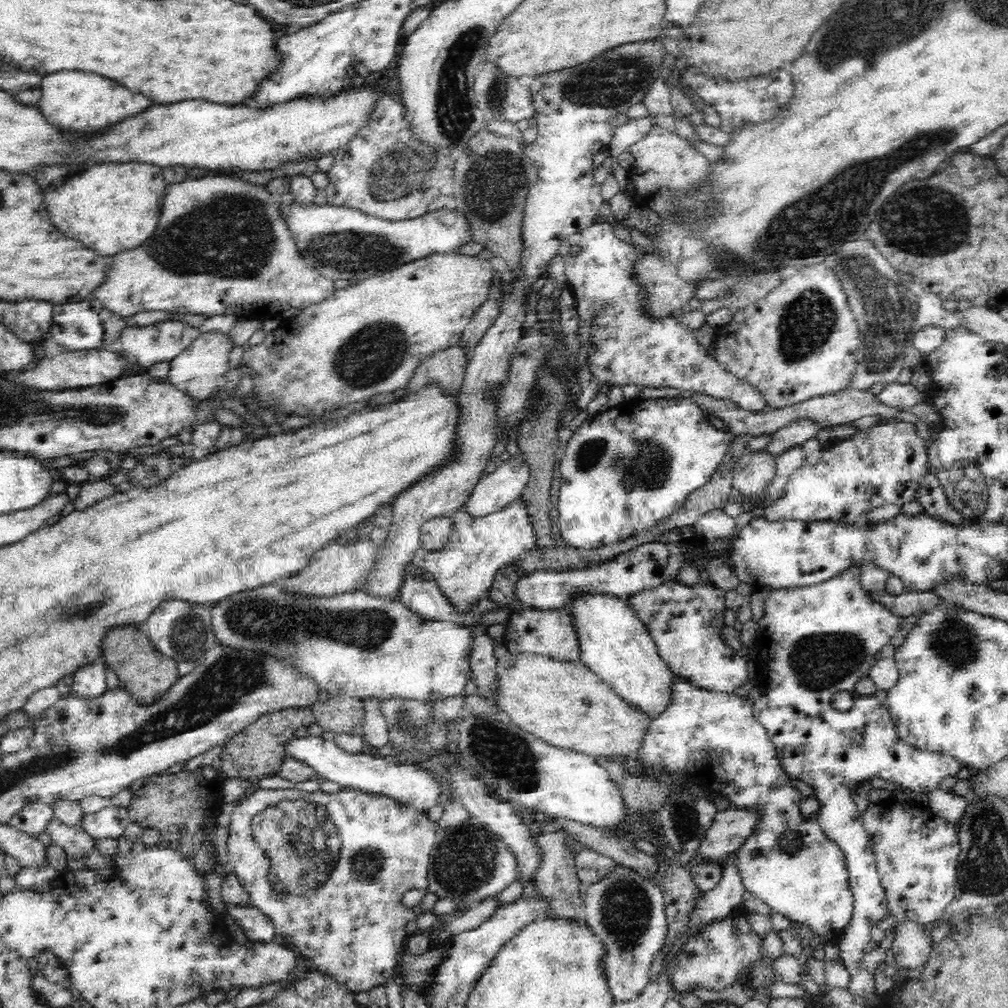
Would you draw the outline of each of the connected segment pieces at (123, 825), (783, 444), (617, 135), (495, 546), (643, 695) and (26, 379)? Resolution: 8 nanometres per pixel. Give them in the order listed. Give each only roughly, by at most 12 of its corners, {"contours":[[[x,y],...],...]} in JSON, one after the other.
{"contours":[[[111,804],[86,815],[81,828],[96,840],[121,838],[126,808]],[[794,420],[771,432],[765,452],[777,457],[816,437],[809,420]],[[650,117],[613,127],[608,146],[615,159],[653,126]],[[521,496],[500,512],[446,517],[447,543],[418,548],[454,607],[487,596],[495,575],[537,545]],[[570,592],[580,651],[612,690],[656,718],[671,668],[629,602]],[[104,349],[61,350],[20,372],[26,386],[84,389],[120,378]]]}

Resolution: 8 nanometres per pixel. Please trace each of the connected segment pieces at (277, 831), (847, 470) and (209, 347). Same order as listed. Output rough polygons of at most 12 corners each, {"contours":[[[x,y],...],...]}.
{"contours":[[[349,788],[258,789],[229,869],[310,968],[391,981],[440,829]],[[881,419],[798,467],[770,522],[853,524],[916,501],[938,469]],[[230,331],[200,333],[171,360],[167,382],[209,402],[230,370]]]}

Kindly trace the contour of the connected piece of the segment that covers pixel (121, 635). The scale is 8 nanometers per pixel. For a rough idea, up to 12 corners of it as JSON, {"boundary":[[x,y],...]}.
{"boundary":[[138,628],[106,638],[119,688],[150,708],[178,682],[178,663]]}

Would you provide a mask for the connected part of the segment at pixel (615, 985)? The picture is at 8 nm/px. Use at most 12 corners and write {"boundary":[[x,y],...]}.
{"boundary":[[616,864],[582,891],[613,1002],[669,936],[662,884]]}

